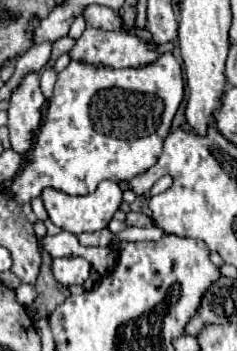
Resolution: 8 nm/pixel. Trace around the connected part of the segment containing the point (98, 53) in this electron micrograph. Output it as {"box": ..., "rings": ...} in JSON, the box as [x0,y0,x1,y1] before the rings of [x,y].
{"box":[69,28,159,68],"rings":[[[87,28],[69,52],[81,64],[105,64],[111,68],[139,68],[157,60],[159,52],[133,34]]]}

